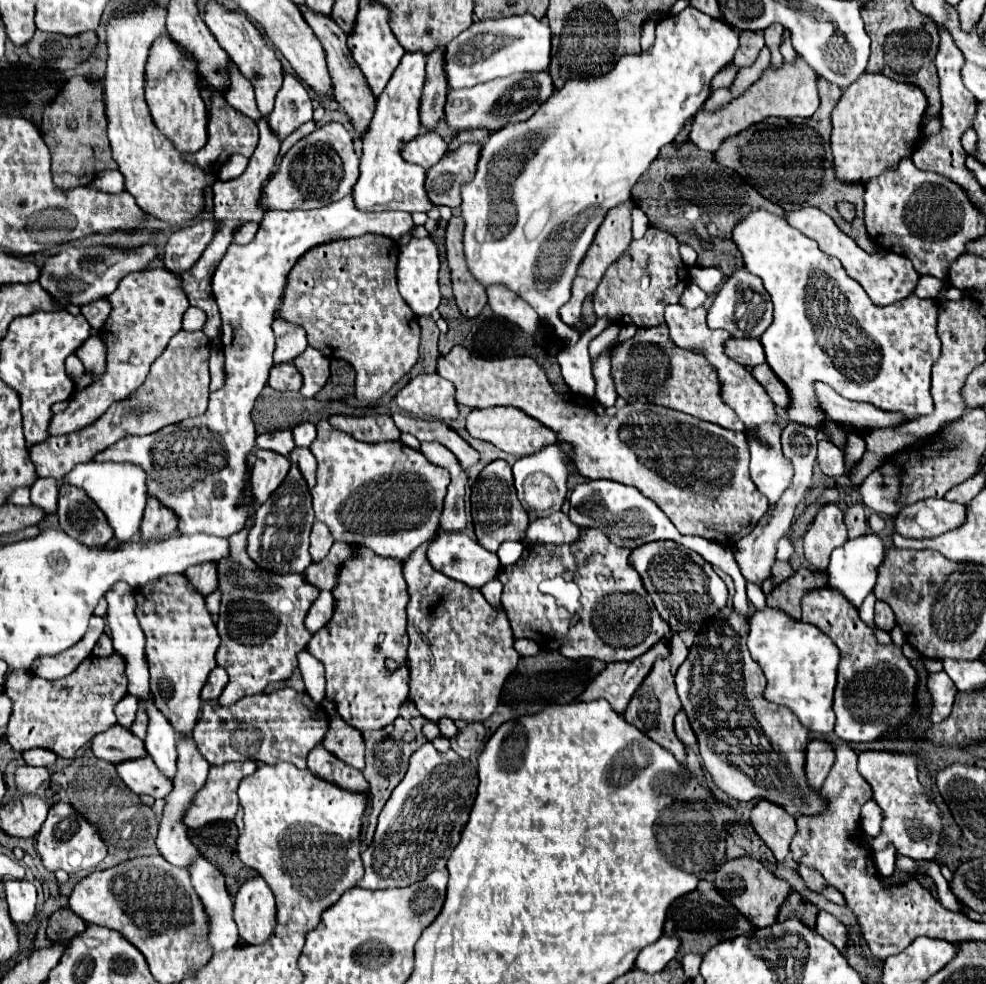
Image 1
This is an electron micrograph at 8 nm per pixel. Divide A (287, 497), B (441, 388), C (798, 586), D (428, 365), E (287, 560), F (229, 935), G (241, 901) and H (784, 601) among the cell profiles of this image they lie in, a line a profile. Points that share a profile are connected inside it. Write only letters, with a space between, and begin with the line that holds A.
A E
B
C H
D
F
G

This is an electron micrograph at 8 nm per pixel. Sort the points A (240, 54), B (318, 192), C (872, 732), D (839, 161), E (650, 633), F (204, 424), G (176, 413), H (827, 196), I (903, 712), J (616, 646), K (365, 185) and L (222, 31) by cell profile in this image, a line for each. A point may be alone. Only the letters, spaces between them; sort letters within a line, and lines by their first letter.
A L
B
C I
D
E J
F
G
H
K

